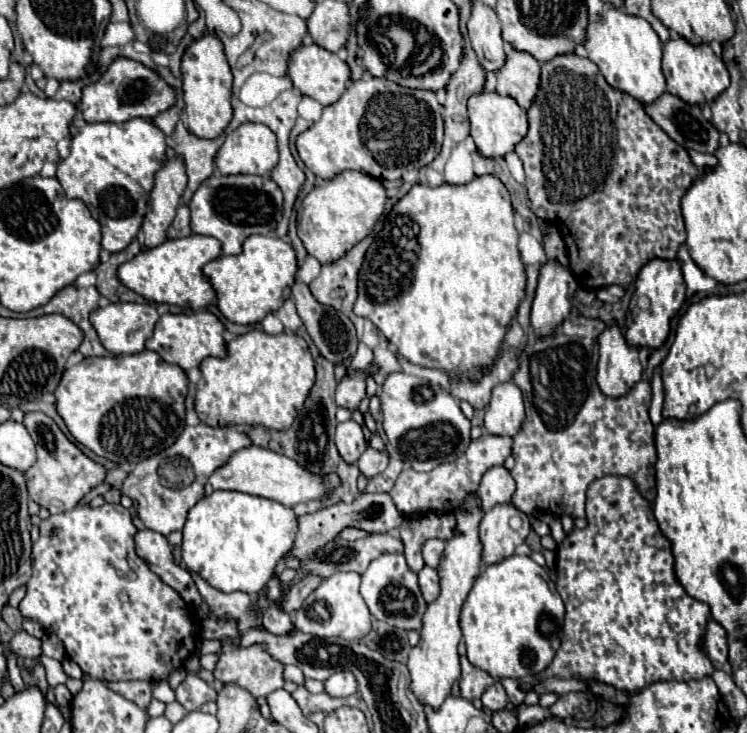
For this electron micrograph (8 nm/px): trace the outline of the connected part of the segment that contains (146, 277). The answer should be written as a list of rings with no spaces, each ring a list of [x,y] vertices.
[[[190,234],[186,238],[166,240],[160,246],[140,250],[132,260],[118,266],[118,280],[134,290],[136,294],[144,296],[146,300],[154,300],[156,304],[176,304],[182,308],[190,308],[194,312],[202,310],[210,302],[216,300],[216,292],[210,282],[202,274],[202,266],[222,254],[222,246],[216,238]]]

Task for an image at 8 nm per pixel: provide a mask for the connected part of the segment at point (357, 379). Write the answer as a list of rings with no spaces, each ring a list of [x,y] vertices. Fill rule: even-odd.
[[[354,370],[352,376],[344,376],[338,382],[336,390],[336,404],[346,406],[348,410],[356,410],[366,396],[366,372]]]

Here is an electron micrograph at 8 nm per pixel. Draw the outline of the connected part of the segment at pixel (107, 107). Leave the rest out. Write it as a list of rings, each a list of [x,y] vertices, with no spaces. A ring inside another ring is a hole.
[[[116,58],[108,70],[94,82],[84,86],[78,104],[86,122],[126,122],[130,118],[152,118],[174,104],[172,88],[152,70],[128,58]]]

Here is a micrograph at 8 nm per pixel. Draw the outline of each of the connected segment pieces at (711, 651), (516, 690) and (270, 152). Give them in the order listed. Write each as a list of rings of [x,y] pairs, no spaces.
[[[716,620],[708,622],[706,636],[704,636],[704,650],[712,660],[714,668],[722,670],[724,664],[728,662],[728,640],[726,640],[724,628]]]
[[[504,678],[502,684],[504,684],[504,688],[506,688],[508,698],[510,698],[514,704],[522,704],[522,702],[524,702],[524,692],[520,690],[520,682],[510,680],[510,678]]]
[[[246,122],[240,124],[234,132],[230,132],[216,152],[214,166],[220,174],[268,174],[278,164],[278,146],[274,132],[264,124]]]

